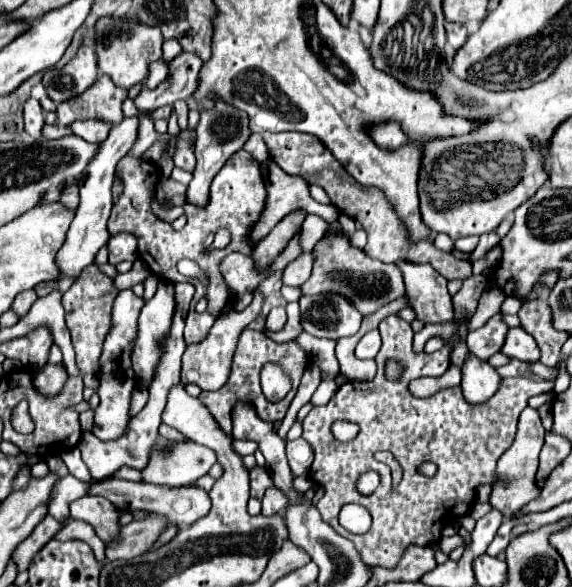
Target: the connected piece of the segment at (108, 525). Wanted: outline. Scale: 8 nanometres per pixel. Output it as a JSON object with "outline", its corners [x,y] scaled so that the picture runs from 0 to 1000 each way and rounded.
{"outline":[[[149,845],[124,859],[124,882],[156,889],[184,930],[208,920],[208,903],[212,903],[208,879],[212,879],[212,869],[198,855],[177,845],[166,845],[166,848]]]}

